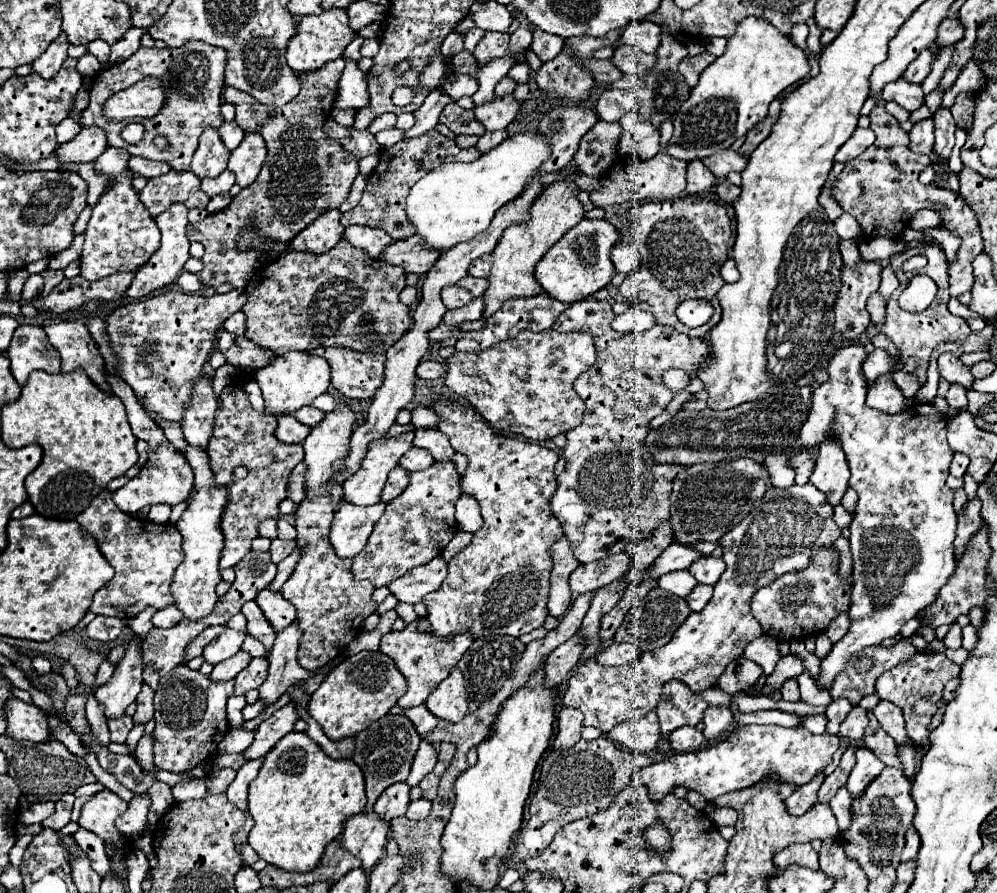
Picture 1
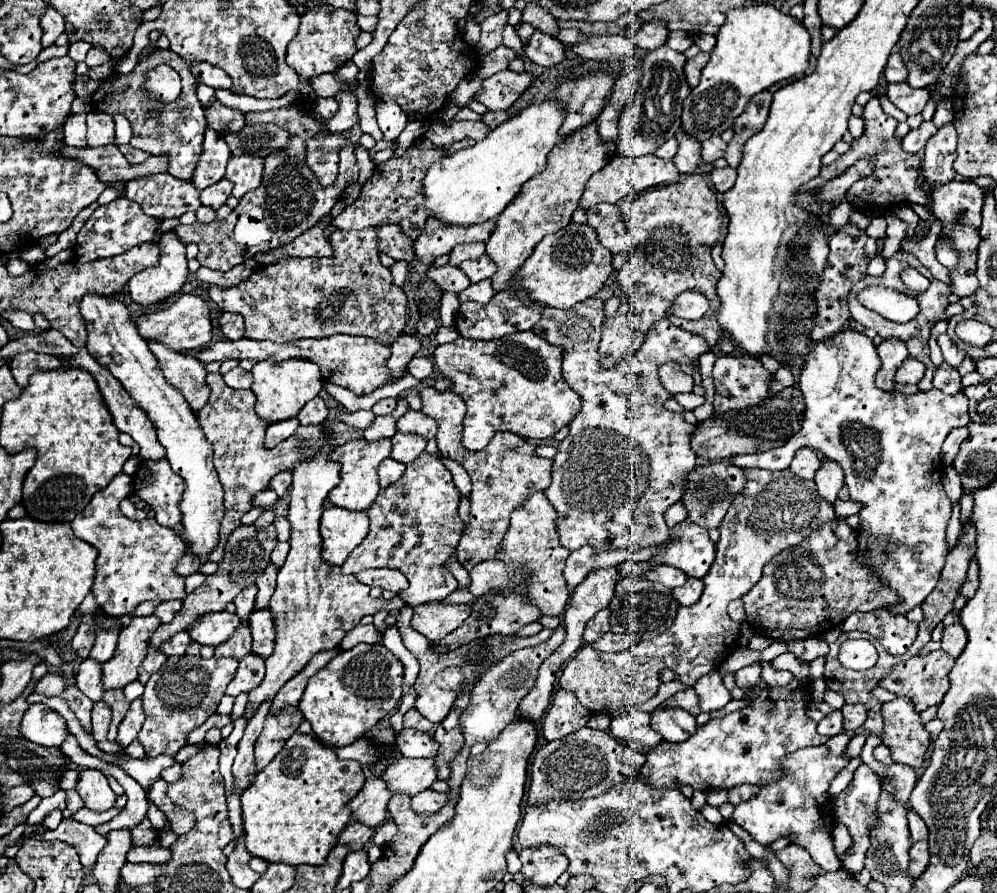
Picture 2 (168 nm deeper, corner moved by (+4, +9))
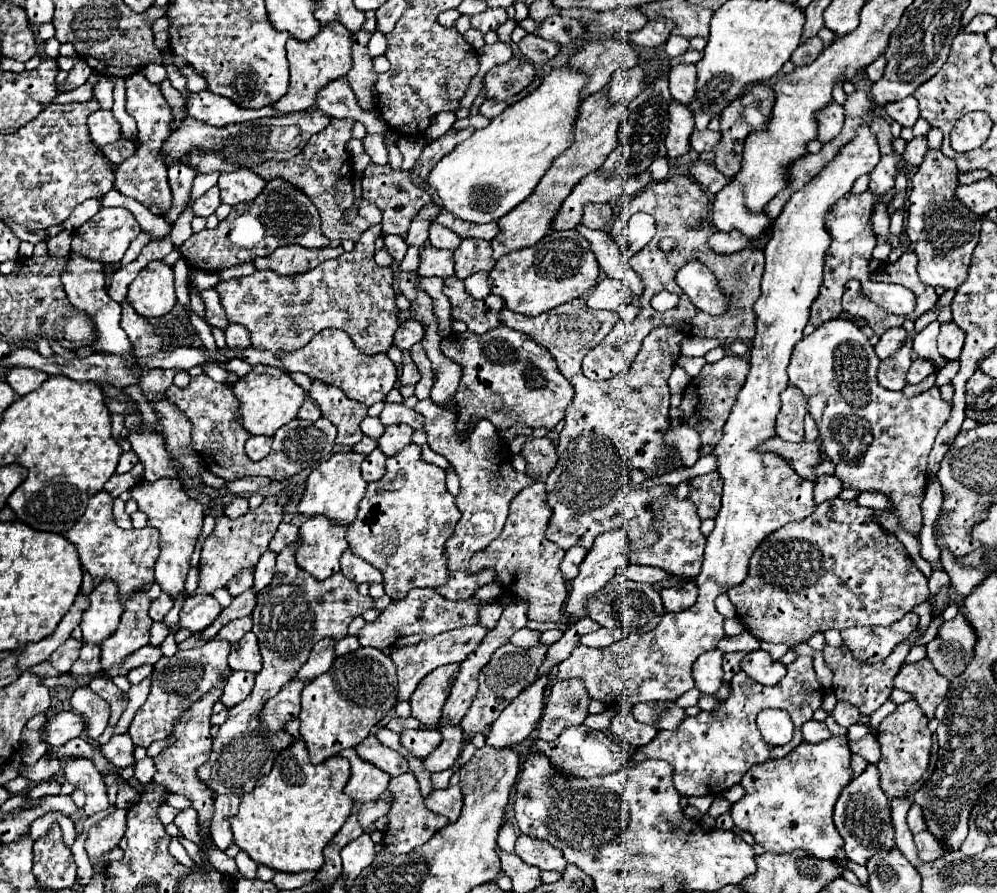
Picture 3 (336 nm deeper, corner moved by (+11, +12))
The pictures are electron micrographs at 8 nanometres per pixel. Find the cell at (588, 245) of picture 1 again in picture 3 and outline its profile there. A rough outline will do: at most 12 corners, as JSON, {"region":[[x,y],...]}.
{"region":[[577,230],[549,232],[489,272],[505,308],[539,316],[597,284]]}

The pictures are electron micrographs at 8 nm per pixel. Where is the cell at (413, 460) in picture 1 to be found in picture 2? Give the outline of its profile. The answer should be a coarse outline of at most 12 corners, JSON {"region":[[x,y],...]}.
{"region":[[412,433],[392,437],[392,459],[414,461],[426,439]]}

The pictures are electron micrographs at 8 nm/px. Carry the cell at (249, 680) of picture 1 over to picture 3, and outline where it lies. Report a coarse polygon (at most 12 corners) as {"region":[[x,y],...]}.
{"region":[[233,672],[221,696],[227,708],[251,694],[255,676]]}

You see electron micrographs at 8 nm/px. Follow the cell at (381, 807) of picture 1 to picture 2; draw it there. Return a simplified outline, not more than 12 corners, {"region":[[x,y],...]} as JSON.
{"region":[[404,759],[382,779],[390,793],[414,797],[436,779],[432,759]]}

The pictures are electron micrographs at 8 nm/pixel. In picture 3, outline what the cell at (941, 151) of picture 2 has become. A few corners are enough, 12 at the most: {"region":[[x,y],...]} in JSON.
{"region":[[929,150],[905,232],[929,286],[959,288],[981,218],[957,202],[955,162]]}

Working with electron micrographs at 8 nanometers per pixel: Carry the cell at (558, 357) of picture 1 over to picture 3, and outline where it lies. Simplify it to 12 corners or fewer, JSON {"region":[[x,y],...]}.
{"region":[[507,326],[451,334],[459,440],[481,418],[553,430],[573,398],[549,350]]}

